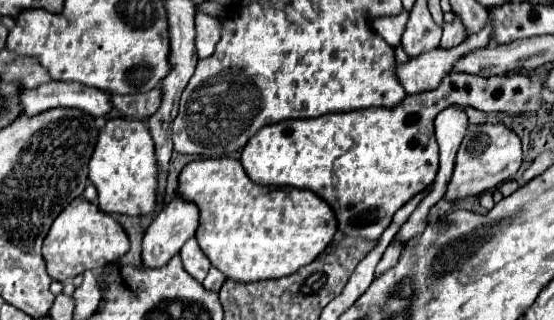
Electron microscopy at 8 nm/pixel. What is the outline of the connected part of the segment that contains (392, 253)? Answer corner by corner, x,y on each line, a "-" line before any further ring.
391,241
391,245
387,247
385,255
381,257
381,261
379,261
379,265
377,265
377,271
375,271
375,275
381,275
381,273
383,273
383,271
387,271
389,267
393,267
393,265
397,263
399,255
401,255
401,249
403,249
403,247
399,247
399,243

